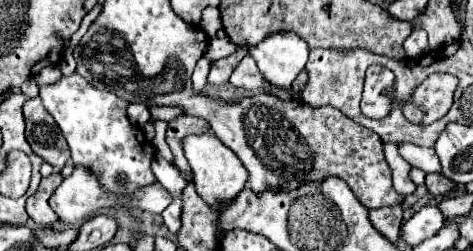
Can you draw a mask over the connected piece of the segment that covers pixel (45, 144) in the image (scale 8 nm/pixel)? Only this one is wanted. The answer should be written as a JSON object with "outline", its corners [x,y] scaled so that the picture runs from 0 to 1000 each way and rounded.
{"outline":[[[82,386],[53,402],[49,466],[53,466],[53,546],[66,594],[99,649],[108,649],[116,673],[133,673],[137,641],[146,633],[142,562],[133,554],[133,530],[125,522],[116,474],[87,418]]]}

